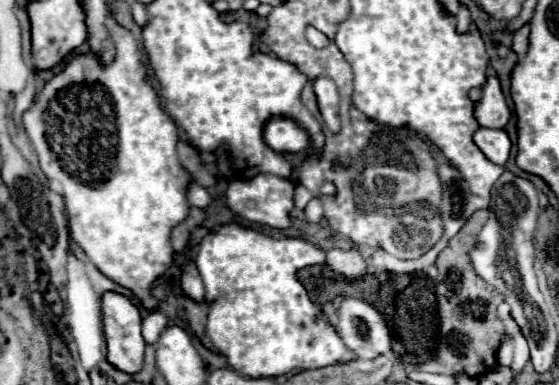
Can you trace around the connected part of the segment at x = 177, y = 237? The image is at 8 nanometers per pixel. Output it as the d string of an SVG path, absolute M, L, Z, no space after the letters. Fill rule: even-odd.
M190 209L190 215L172 229L172 247L176 253L184 251L184 247L188 245L188 237L190 233L200 225L200 221L204 221L204 211L202 209Z

